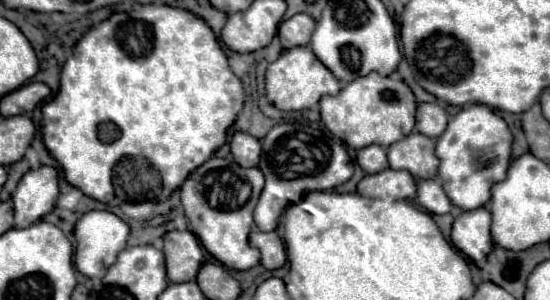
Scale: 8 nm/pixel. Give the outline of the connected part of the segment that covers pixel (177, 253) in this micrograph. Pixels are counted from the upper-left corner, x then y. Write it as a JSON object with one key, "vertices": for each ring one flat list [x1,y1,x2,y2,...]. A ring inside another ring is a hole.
{"vertices":[[166,232,164,236,164,254,168,280,172,282,190,282,198,276,198,270,204,262,202,248,198,238,192,232]]}

